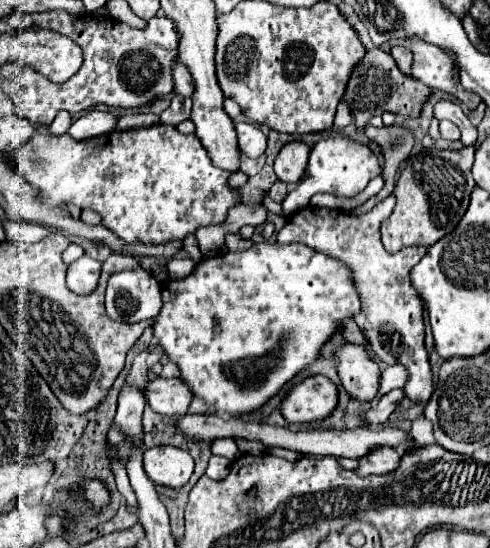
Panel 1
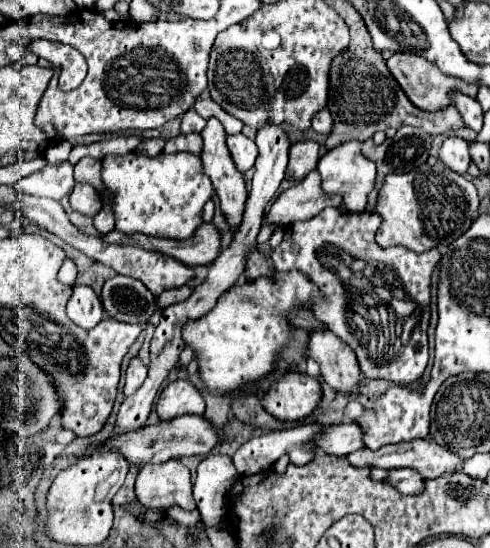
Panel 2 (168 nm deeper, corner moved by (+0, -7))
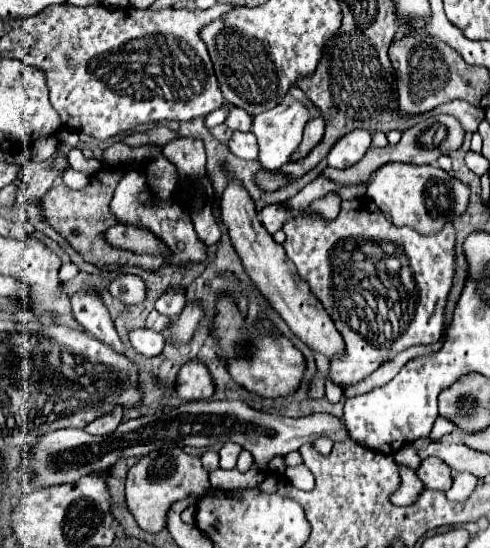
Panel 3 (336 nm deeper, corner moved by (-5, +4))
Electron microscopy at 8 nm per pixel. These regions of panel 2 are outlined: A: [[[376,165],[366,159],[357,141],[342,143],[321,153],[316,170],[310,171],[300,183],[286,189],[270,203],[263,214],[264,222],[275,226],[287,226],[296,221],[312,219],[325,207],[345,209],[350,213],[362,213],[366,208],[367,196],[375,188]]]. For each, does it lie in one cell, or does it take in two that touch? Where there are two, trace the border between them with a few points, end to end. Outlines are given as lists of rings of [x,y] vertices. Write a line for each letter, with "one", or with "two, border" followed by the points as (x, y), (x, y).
A: two, border (316, 170), (320, 177), (321, 189), (326, 193), (337, 195), (341, 199), (342, 206)

